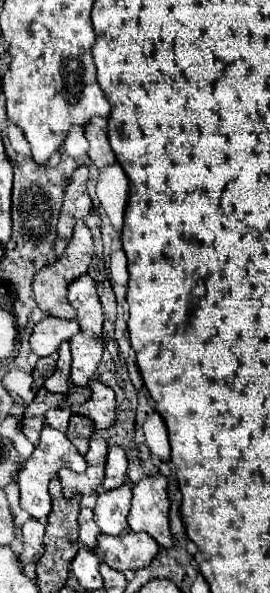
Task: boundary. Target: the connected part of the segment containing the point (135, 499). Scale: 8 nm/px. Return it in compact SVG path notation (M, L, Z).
M150 475L140 479L132 489L132 509L128 523L132 531L146 531L158 545L170 547L172 535L168 527L168 481L164 475Z

